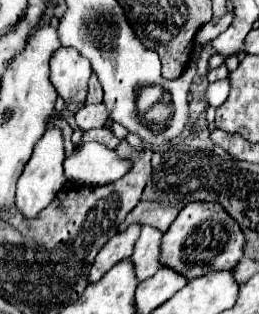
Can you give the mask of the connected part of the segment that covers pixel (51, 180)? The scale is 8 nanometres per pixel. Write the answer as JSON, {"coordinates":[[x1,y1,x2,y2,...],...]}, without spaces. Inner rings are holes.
{"coordinates":[[47,126,43,138,37,142,31,160,27,162,19,182,17,182,17,210,27,218,33,220,39,216,39,212,51,202,53,194,57,194,57,190,61,190,65,176,63,176,63,160,65,160,65,152,63,152,63,138,61,138,61,130,57,130,55,126]]}

